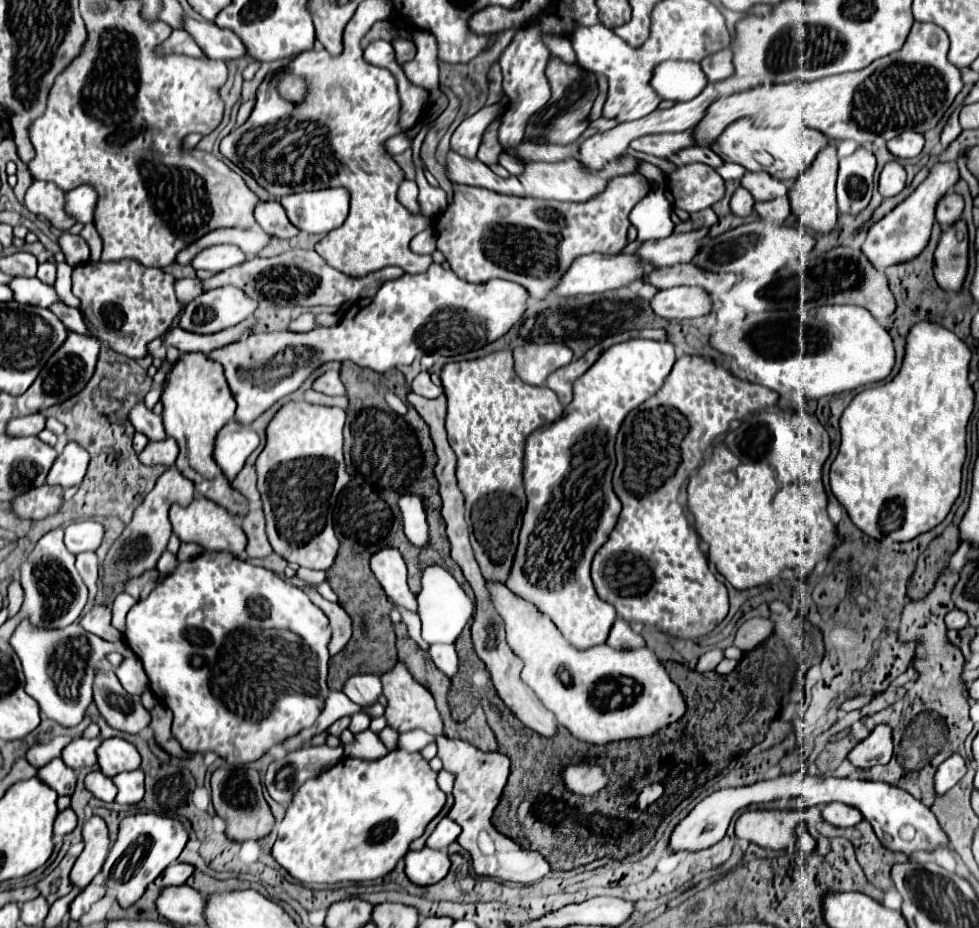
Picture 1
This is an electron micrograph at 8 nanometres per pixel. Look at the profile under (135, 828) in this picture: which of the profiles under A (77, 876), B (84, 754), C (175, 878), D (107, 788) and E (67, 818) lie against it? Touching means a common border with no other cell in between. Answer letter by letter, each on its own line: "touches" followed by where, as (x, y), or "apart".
A: touches (106, 858)
B: apart
C: touches (164, 870)
D: apart
E: apart

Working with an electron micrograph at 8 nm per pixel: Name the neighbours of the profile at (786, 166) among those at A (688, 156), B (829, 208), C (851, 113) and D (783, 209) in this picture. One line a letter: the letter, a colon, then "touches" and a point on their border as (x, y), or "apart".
A: touches (716, 153)
B: touches (812, 163)
C: touches (726, 127)
D: apart

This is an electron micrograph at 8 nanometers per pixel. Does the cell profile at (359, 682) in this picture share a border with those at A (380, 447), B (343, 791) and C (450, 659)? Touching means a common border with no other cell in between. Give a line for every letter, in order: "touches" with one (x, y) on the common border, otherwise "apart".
A: touches (360, 673)
B: apart
C: apart

